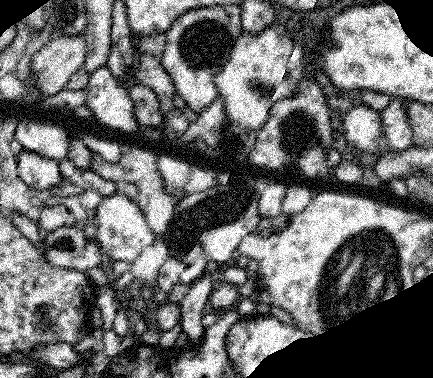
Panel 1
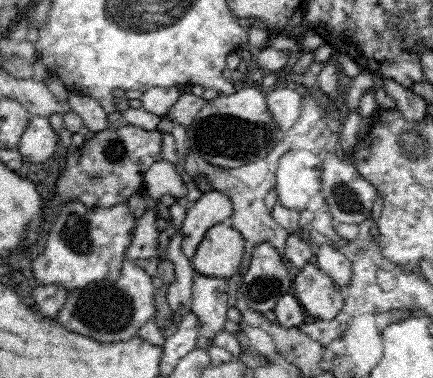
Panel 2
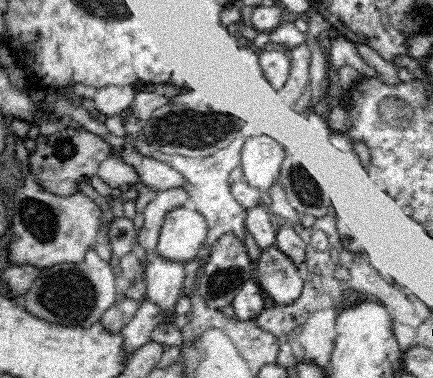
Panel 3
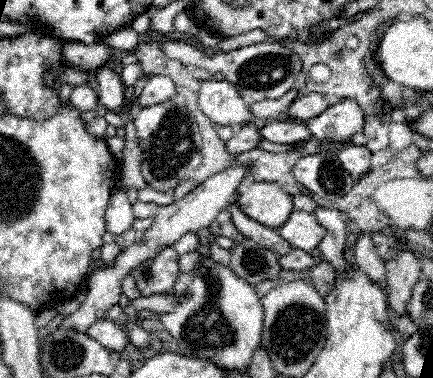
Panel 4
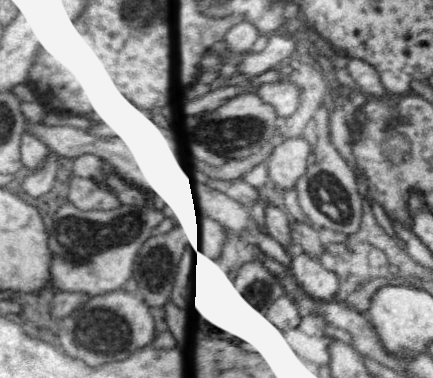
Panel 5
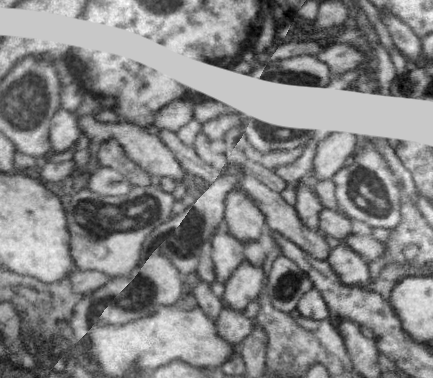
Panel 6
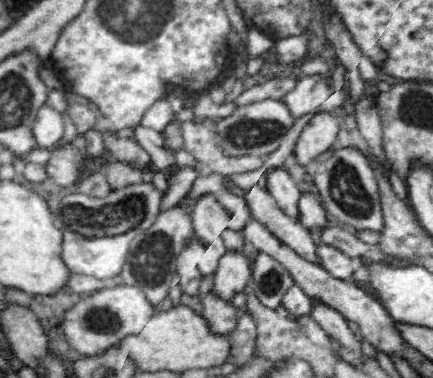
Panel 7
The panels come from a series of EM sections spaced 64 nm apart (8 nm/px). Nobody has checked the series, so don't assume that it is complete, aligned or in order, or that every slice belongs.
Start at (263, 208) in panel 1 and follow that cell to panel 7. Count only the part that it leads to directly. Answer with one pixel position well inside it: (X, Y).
(276, 89)

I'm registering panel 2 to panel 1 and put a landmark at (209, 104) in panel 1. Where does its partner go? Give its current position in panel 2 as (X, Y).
(130, 259)

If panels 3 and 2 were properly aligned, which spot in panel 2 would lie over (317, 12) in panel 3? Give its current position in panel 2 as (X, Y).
(332, 46)

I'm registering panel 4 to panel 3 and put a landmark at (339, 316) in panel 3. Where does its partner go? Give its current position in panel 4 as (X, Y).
(396, 74)

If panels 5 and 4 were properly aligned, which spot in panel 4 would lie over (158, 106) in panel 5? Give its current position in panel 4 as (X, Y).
(108, 234)

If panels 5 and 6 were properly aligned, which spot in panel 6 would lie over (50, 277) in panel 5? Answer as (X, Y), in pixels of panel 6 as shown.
(62, 259)

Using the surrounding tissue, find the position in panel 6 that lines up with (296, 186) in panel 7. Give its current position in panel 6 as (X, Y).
(316, 193)

